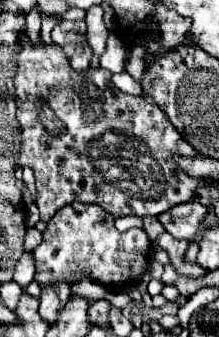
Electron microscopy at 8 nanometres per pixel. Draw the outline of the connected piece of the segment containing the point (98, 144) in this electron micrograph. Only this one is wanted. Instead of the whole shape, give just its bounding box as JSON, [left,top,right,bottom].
[16,33,202,223]

